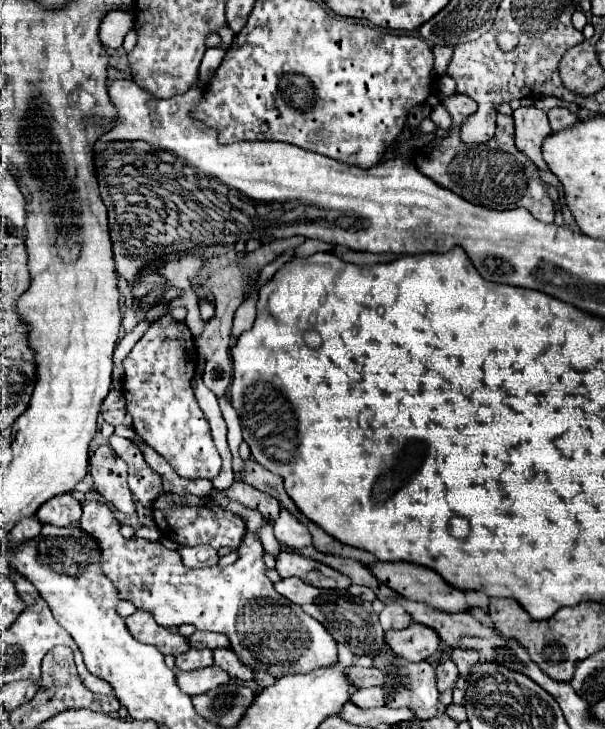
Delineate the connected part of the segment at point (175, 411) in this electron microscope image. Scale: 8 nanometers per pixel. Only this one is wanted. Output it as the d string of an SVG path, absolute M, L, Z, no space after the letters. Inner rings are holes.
M163 315L135 343L125 357L123 397L133 417L135 433L153 447L185 479L213 479L221 471L221 457L213 445L209 421L197 405L191 389L197 351L189 327Z

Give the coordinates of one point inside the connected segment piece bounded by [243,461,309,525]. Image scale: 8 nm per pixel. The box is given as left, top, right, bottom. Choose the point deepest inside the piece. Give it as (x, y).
(259, 477)

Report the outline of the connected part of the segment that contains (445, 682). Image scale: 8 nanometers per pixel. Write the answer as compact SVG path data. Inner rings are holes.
M441 659L435 663L435 673L437 673L437 689L439 691L449 691L453 689L457 681L457 667L451 659Z

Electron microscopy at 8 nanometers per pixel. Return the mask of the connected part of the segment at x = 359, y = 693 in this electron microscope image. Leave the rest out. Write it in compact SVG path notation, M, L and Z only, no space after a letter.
M367 687L367 689L357 689L351 697L353 705L359 705L361 709L373 709L381 707L385 703L385 691L381 687Z

